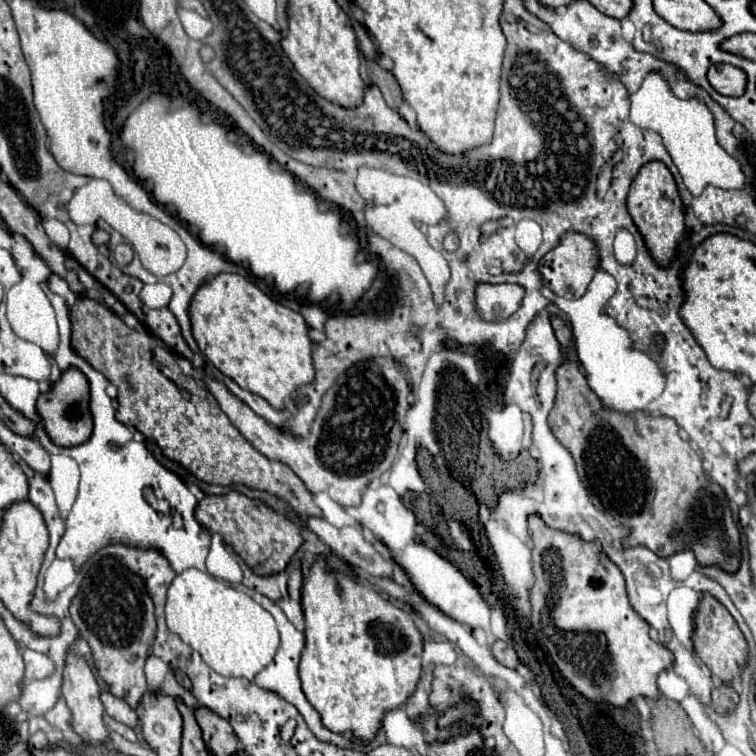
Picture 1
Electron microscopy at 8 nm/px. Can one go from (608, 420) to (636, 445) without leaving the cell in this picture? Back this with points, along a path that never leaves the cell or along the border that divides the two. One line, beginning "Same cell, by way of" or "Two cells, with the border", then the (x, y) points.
Same cell, by way of (625, 432)

